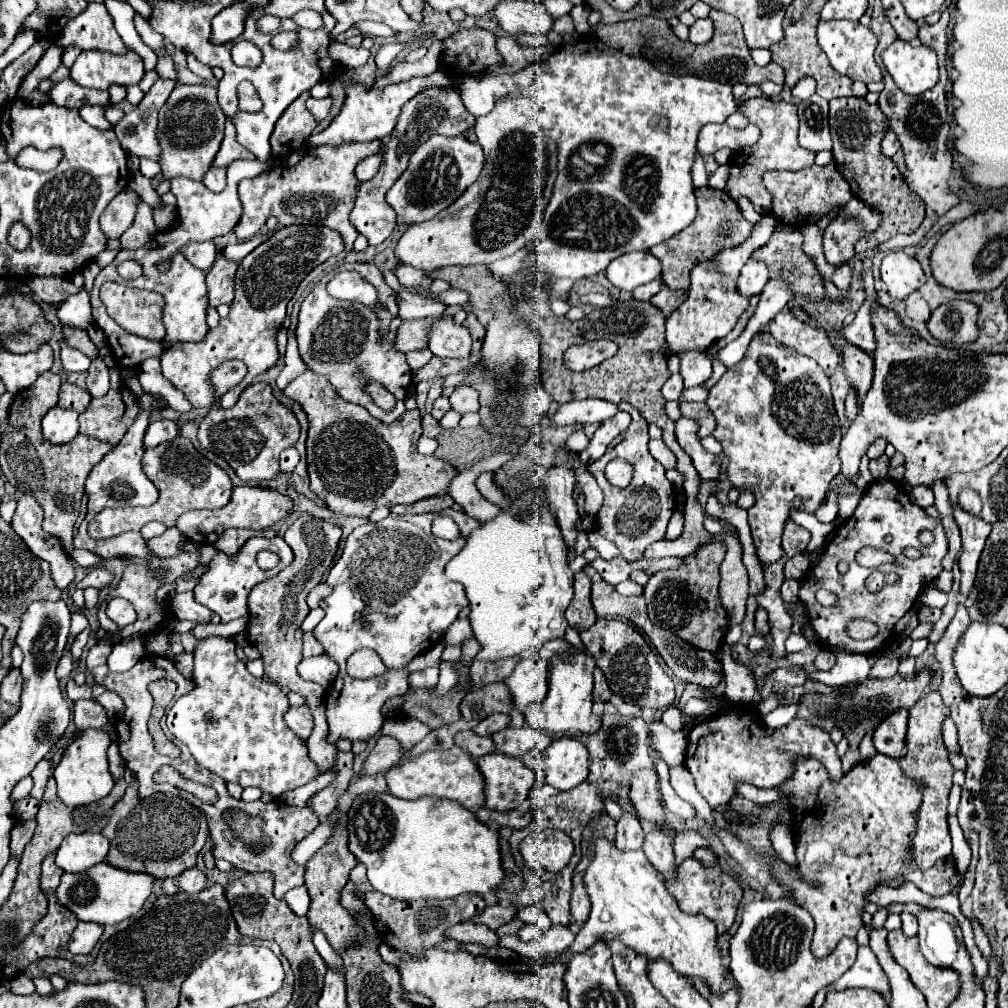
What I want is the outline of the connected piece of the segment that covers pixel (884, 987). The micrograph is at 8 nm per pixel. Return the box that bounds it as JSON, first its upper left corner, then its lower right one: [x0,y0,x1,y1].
[832,947,890,999]

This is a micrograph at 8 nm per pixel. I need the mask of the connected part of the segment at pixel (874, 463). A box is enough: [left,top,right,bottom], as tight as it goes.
[869,454,889,479]

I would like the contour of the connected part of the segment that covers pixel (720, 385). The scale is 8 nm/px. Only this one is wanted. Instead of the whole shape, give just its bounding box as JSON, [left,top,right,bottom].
[706,333,842,563]

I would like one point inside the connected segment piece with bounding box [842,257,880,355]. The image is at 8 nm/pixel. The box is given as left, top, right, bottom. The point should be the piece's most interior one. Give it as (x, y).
(859, 332)

